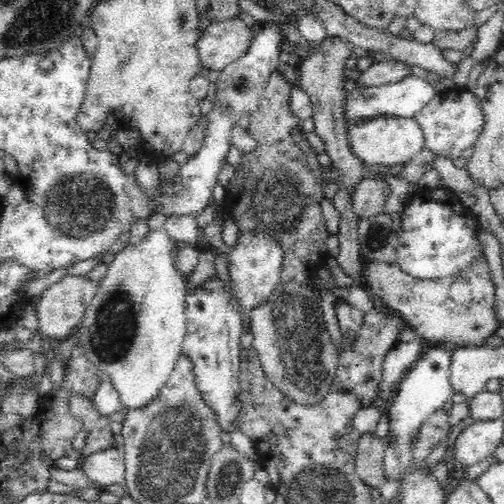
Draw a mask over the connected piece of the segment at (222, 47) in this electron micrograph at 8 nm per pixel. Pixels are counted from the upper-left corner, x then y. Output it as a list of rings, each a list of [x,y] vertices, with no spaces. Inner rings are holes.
[[[239,17],[211,22],[200,33],[197,49],[201,66],[221,71],[242,58],[250,48],[257,29],[250,28]]]

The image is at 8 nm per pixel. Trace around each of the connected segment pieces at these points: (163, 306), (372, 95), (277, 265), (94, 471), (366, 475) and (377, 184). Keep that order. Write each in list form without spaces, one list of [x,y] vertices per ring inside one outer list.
[[[163,228],[150,231],[141,239],[130,237],[130,242],[115,255],[107,258],[105,277],[98,283],[94,298],[87,304],[80,324],[72,334],[77,334],[84,355],[92,365],[112,380],[126,409],[148,406],[166,386],[187,337],[186,312],[187,281],[175,267],[175,255],[179,245]]]
[[[415,75],[406,76],[398,82],[390,82],[390,84],[384,84],[384,86],[360,86],[357,84],[355,88],[346,93],[344,111],[346,111],[348,124],[378,115],[410,118],[419,110],[422,110],[424,105],[428,104],[437,93],[438,91],[428,80]]]
[[[254,231],[240,233],[236,245],[227,256],[231,292],[243,311],[251,311],[265,301],[281,280],[284,251],[276,239]]]
[[[112,446],[82,457],[78,462],[78,468],[100,488],[125,485],[125,460],[120,446]]]
[[[374,433],[360,435],[355,458],[355,471],[367,486],[378,490],[386,482],[383,461],[385,450],[382,439]]]
[[[364,176],[354,189],[351,198],[353,211],[360,222],[364,218],[370,218],[374,214],[382,213],[390,193],[390,185],[384,181],[384,178],[376,180],[375,178]]]

